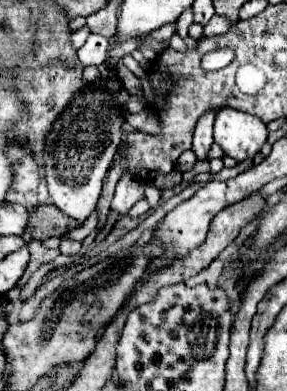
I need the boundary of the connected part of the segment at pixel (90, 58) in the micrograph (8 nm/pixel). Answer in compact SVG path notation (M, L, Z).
M89 34L87 42L77 50L77 56L83 66L91 66L91 64L99 66L107 58L107 48L109 48L109 40L105 36Z

